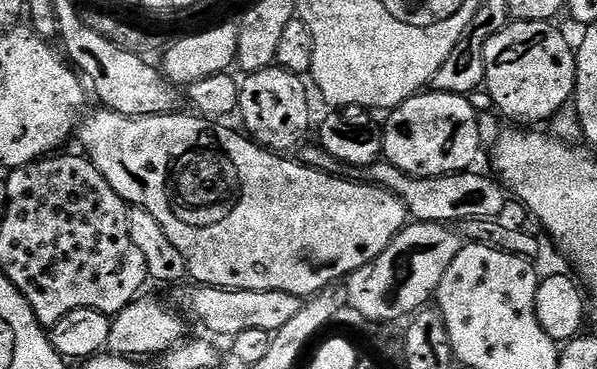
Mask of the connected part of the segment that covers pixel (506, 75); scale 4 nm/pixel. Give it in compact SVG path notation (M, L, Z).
M514 20L506 25L504 30L500 30L500 34L496 34L488 42L488 46L484 46L484 66L486 67L485 91L490 91L490 100L495 104L493 107L497 109L503 117L511 116L514 120L544 120L550 122L554 115L560 110L562 105L569 103L574 94L574 79L576 78L576 55L572 44L566 41L566 36L557 28L557 23L549 20Z

